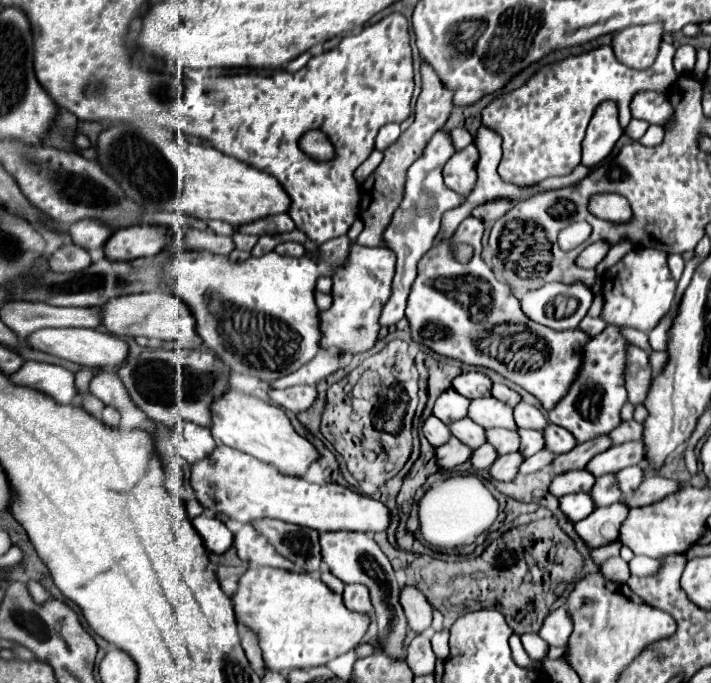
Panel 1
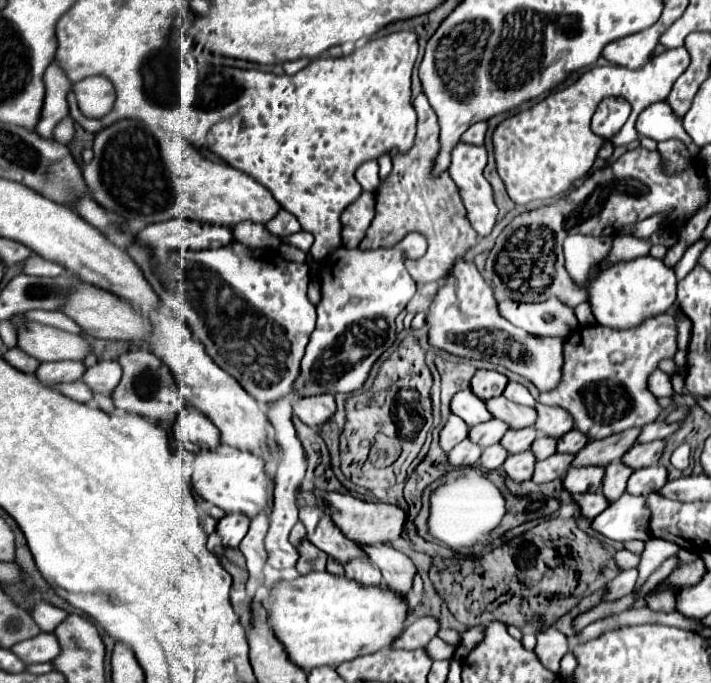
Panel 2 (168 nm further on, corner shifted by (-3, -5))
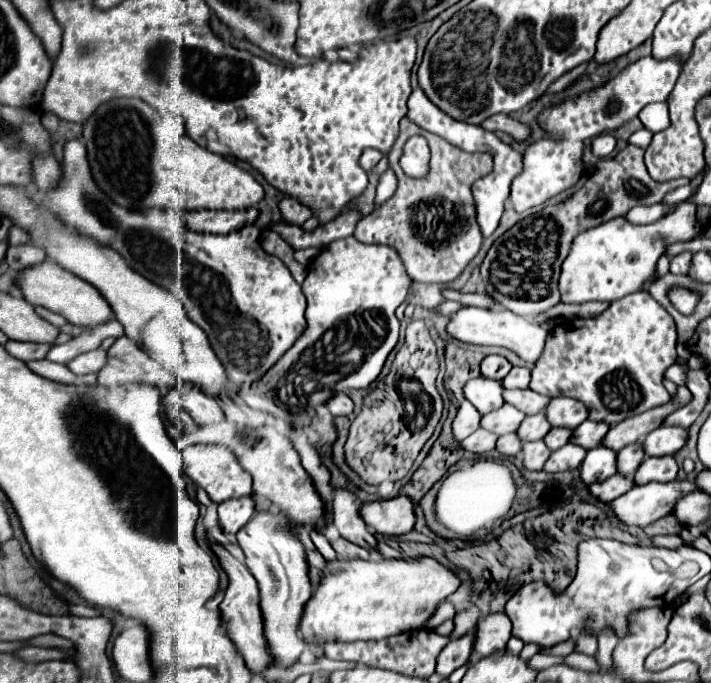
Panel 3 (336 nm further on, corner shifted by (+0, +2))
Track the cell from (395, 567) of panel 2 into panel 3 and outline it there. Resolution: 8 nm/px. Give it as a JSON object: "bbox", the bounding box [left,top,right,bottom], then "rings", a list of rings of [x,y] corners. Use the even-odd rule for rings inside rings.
{"bbox":[334,490,382,556],"rings":[[[336,490],[334,496],[334,526],[338,528],[342,538],[348,538],[350,542],[356,542],[358,546],[364,546],[370,554],[382,556],[378,550],[376,536],[366,528],[364,520],[358,514],[358,500],[348,490]]]}

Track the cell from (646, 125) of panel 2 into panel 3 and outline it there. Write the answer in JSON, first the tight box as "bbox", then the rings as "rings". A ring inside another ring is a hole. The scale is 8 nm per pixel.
{"bbox":[638,102,670,132],"rings":[[[658,102],[658,104],[652,104],[652,106],[644,106],[644,110],[640,110],[638,118],[644,124],[644,128],[648,128],[650,132],[660,132],[660,130],[670,126],[668,104]]]}

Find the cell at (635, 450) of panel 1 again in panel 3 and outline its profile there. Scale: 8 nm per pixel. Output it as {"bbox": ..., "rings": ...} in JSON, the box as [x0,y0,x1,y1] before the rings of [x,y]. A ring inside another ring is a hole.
{"bbox":[642,426,686,456],"rings":[[[660,426],[646,436],[642,442],[642,450],[646,456],[666,456],[678,452],[686,444],[686,430],[676,426]]]}

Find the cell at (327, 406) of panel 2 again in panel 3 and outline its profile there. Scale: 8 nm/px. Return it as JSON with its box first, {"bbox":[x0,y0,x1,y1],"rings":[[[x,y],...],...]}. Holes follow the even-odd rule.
{"bbox":[324,392,352,416],"rings":[[[340,392],[340,394],[334,394],[332,398],[330,398],[330,402],[324,402],[324,406],[326,406],[326,410],[330,410],[330,414],[332,416],[346,416],[346,414],[350,414],[352,412],[352,400],[344,394],[344,392]]]}

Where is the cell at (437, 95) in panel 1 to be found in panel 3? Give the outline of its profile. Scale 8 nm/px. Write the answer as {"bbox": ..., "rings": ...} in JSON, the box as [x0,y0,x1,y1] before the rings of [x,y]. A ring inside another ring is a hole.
{"bbox":[354,118,492,282],"rings":[[[402,118],[398,142],[392,146],[388,160],[398,176],[398,188],[390,200],[376,206],[358,222],[354,236],[364,244],[392,244],[398,250],[408,276],[416,282],[452,282],[478,254],[482,244],[470,186],[492,170],[492,156],[462,152],[444,138],[422,130],[410,118]],[[408,134],[424,134],[432,150],[430,170],[424,178],[408,178],[398,164],[400,144],[408,140]]]}

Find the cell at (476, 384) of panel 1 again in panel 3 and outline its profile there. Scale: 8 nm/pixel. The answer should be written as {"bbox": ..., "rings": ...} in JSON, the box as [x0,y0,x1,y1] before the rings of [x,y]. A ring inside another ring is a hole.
{"bbox":[480,356,512,380],"rings":[[[486,356],[482,360],[482,366],[480,366],[480,372],[484,378],[492,378],[492,380],[502,380],[508,372],[510,372],[512,364],[502,358],[502,356]]]}

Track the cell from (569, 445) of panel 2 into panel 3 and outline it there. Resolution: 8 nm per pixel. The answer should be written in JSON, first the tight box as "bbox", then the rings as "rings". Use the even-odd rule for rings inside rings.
{"bbox":[570,420,610,450],"rings":[[[584,420],[578,428],[574,428],[570,442],[578,444],[578,446],[582,446],[586,450],[592,450],[592,448],[596,448],[602,442],[602,438],[606,436],[608,430],[610,430],[610,426],[604,424],[604,422]]]}

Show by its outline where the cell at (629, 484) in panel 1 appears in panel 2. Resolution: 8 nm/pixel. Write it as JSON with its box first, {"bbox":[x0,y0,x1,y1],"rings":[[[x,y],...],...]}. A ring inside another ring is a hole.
{"bbox":[627,465,669,495],"rings":[[[661,465],[639,469],[631,475],[631,479],[627,483],[627,493],[631,493],[631,495],[649,495],[649,493],[661,489],[667,483],[667,475],[669,475],[667,469],[661,467]],[[645,487],[647,487],[647,491],[645,491]]]}

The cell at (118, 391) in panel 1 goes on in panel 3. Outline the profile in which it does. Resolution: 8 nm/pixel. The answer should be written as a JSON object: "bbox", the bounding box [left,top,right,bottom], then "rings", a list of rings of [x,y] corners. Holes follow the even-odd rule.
{"bbox":[68,348,108,376],"rings":[[[98,348],[98,350],[92,350],[92,352],[86,352],[86,354],[80,354],[76,356],[74,360],[68,362],[68,368],[76,374],[76,376],[84,376],[84,374],[96,374],[100,372],[108,362],[108,354],[104,348]]]}

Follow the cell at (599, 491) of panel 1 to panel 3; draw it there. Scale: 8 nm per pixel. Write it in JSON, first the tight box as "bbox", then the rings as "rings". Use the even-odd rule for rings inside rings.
{"bbox":[616,442,644,478],"rings":[[[636,442],[636,444],[630,444],[630,446],[624,446],[624,450],[620,450],[616,454],[616,466],[618,466],[618,474],[624,474],[626,478],[632,478],[636,468],[640,466],[640,462],[644,460],[644,450],[642,446]]]}

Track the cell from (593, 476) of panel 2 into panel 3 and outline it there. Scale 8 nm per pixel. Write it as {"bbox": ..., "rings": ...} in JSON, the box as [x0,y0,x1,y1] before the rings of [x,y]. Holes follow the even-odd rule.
{"bbox":[580,446,616,484],"rings":[[[596,446],[588,450],[580,466],[580,478],[584,484],[604,482],[614,474],[616,474],[616,452],[614,450],[604,448],[604,446]]]}

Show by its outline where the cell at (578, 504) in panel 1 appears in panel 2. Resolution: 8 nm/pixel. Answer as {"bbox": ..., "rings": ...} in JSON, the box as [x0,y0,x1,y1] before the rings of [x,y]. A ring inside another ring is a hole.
{"bbox":[575,493,609,519],"rings":[[[579,493],[579,495],[575,495],[575,501],[581,507],[581,513],[589,519],[595,519],[609,505],[609,501],[603,493]]]}

